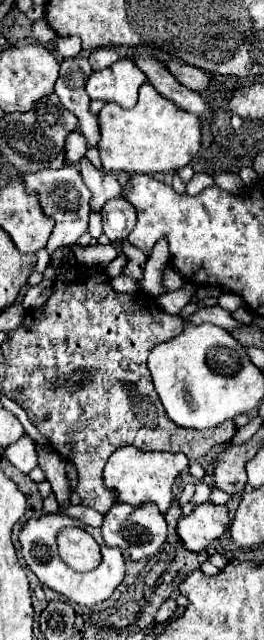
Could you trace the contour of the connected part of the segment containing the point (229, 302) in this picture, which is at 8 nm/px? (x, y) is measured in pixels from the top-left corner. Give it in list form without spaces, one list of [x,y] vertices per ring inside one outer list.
[[[224,291],[218,301],[220,301],[220,305],[222,305],[226,311],[230,311],[230,313],[244,305],[244,299],[240,299],[240,295],[234,295],[234,293],[228,293],[228,291]]]

